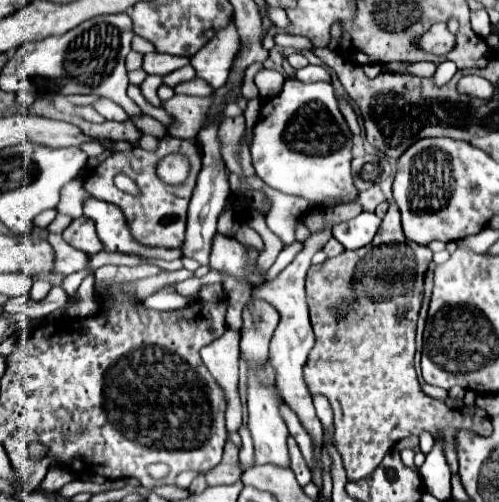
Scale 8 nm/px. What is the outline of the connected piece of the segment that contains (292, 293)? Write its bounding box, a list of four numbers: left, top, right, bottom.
[258,224,332,446]

